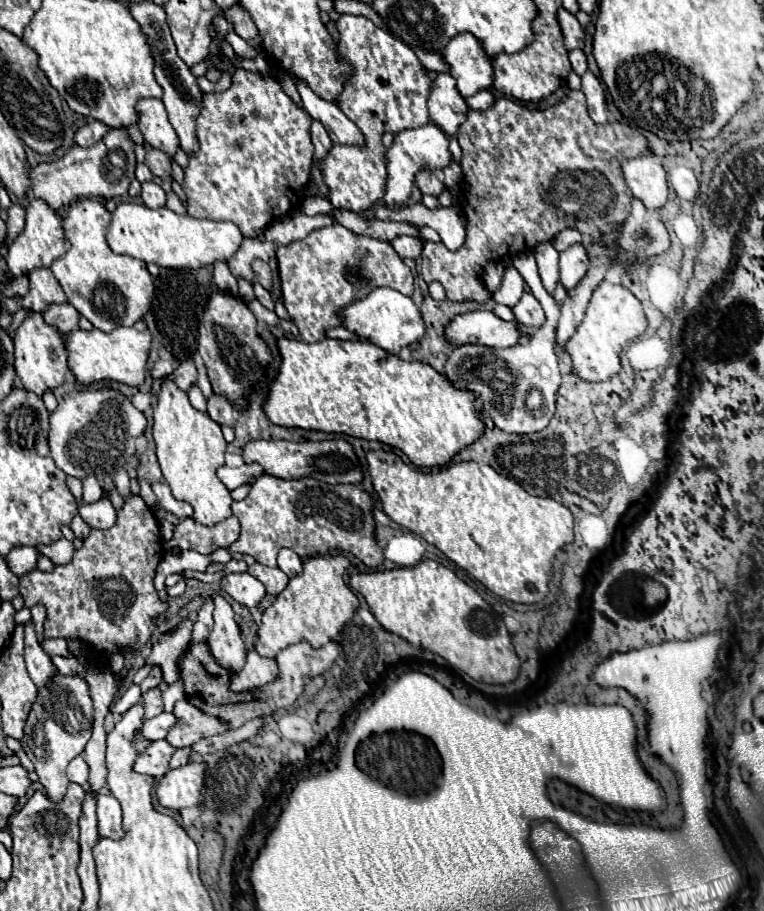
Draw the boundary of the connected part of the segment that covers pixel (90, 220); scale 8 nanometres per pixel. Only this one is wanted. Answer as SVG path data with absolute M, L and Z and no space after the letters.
M82 198L74 202L64 216L64 230L68 240L72 242L72 248L50 266L56 280L64 288L68 302L72 302L76 310L80 310L80 314L92 322L94 328L100 328L104 332L110 332L116 326L132 326L134 322L138 322L148 312L154 298L154 276L148 272L146 262L128 254L116 254L108 246L106 234L110 218L112 214L98 198Z

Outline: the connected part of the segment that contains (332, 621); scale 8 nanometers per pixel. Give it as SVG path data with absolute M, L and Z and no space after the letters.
M314 556L304 562L304 572L290 578L288 586L276 596L274 604L262 614L262 624L256 636L256 652L264 658L276 658L280 650L290 644L308 642L312 648L320 648L334 640L342 626L352 620L358 610L356 594L346 586L344 572L350 566L344 556Z

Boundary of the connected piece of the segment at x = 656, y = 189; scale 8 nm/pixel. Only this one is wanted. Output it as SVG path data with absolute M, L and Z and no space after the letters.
M646 154L622 162L622 172L632 196L638 198L648 210L658 210L668 202L666 170L658 156Z

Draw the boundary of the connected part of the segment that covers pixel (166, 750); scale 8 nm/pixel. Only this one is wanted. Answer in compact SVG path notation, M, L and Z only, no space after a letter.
M156 740L156 742L152 742L150 748L146 748L138 756L134 770L140 774L162 778L170 770L168 764L170 764L170 758L174 752L176 752L176 748L172 744L168 744L166 740Z

